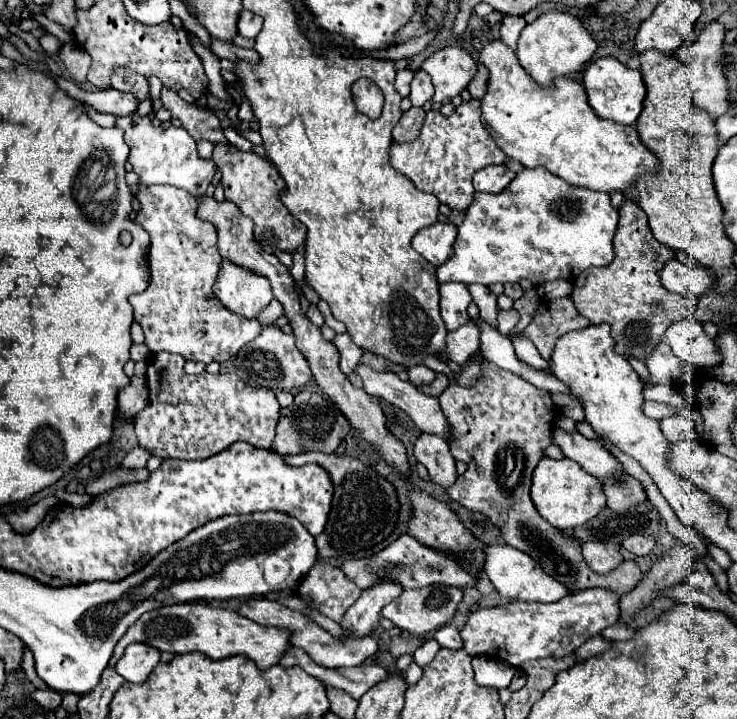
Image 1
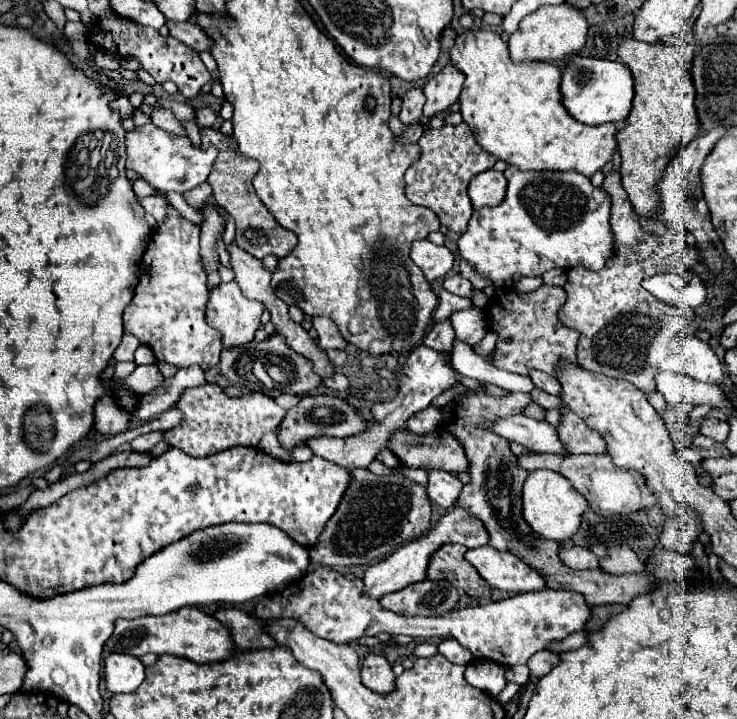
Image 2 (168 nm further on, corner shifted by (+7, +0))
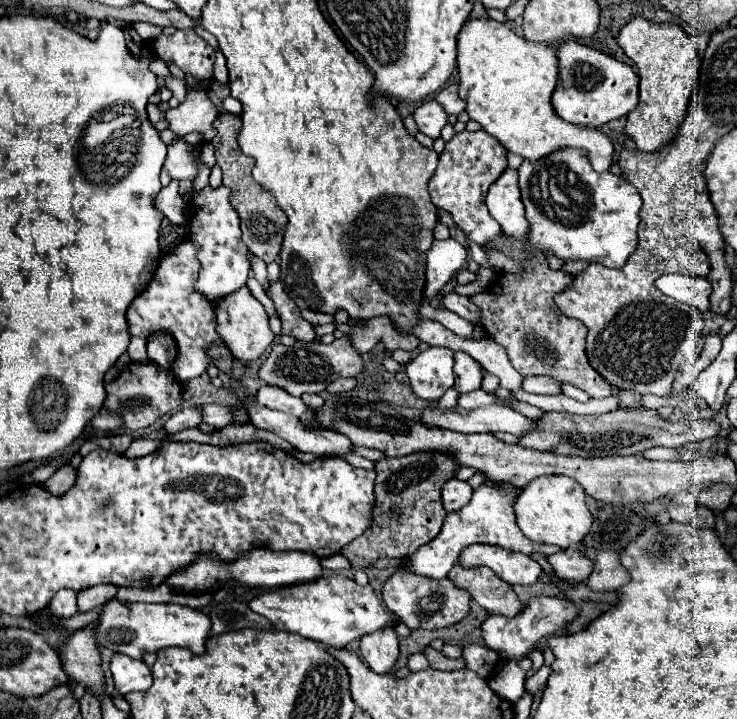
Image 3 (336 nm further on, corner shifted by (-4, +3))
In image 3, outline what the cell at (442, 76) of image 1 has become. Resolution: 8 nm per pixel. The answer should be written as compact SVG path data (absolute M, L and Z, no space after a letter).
M455 84L445 86L445 88L435 96L435 100L445 108L447 114L455 114L455 116L457 116L459 112L465 110L465 102L459 98Z

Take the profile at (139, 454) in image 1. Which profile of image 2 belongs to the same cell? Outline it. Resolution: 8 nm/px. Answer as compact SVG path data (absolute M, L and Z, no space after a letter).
M160 431L146 433L146 435L138 435L138 437L130 443L130 447L132 447L132 451L136 451L136 453L150 453L150 449L160 441L160 437L162 437Z

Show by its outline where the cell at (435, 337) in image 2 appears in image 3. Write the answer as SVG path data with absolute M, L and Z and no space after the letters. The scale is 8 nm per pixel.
M455 352L455 390L471 392L481 388L481 366L465 352Z

